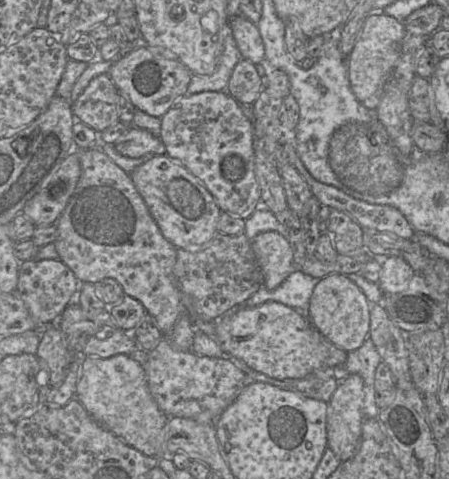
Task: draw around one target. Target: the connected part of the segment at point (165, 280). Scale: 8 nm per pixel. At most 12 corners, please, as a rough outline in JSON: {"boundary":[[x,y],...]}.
{"boundary":[[98,145],[56,222],[79,284],[115,279],[163,335],[177,248]]}

